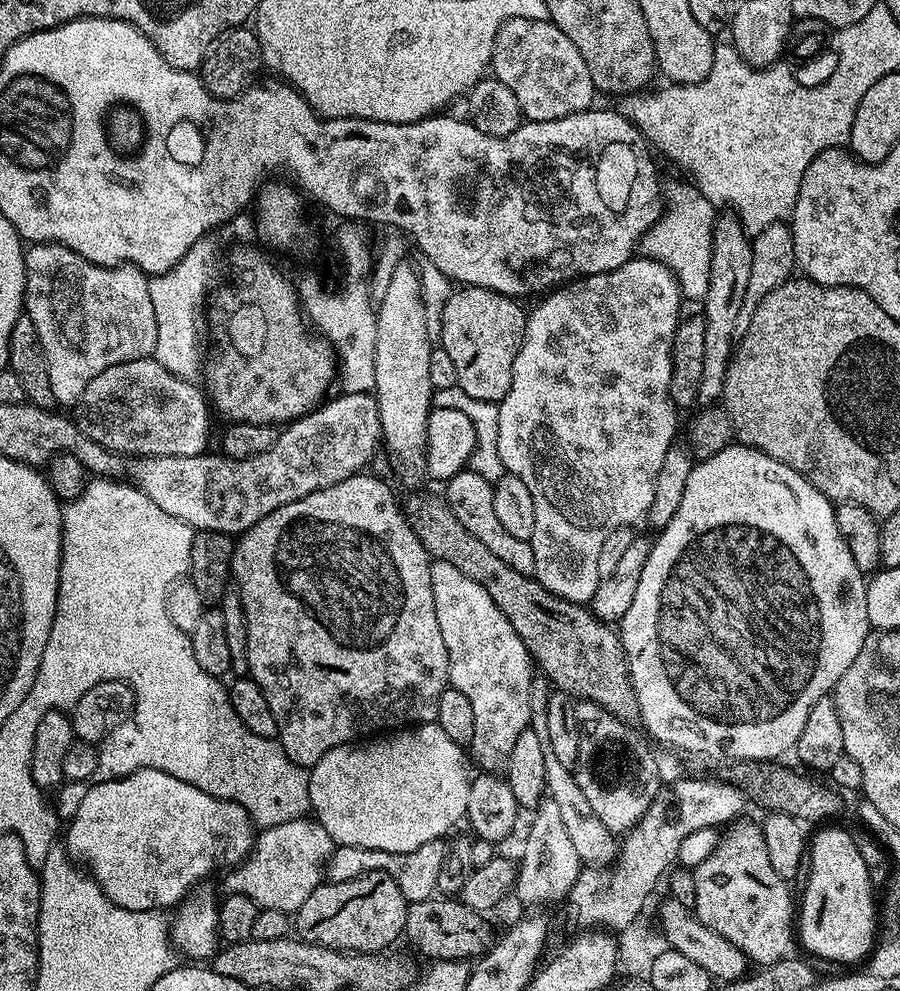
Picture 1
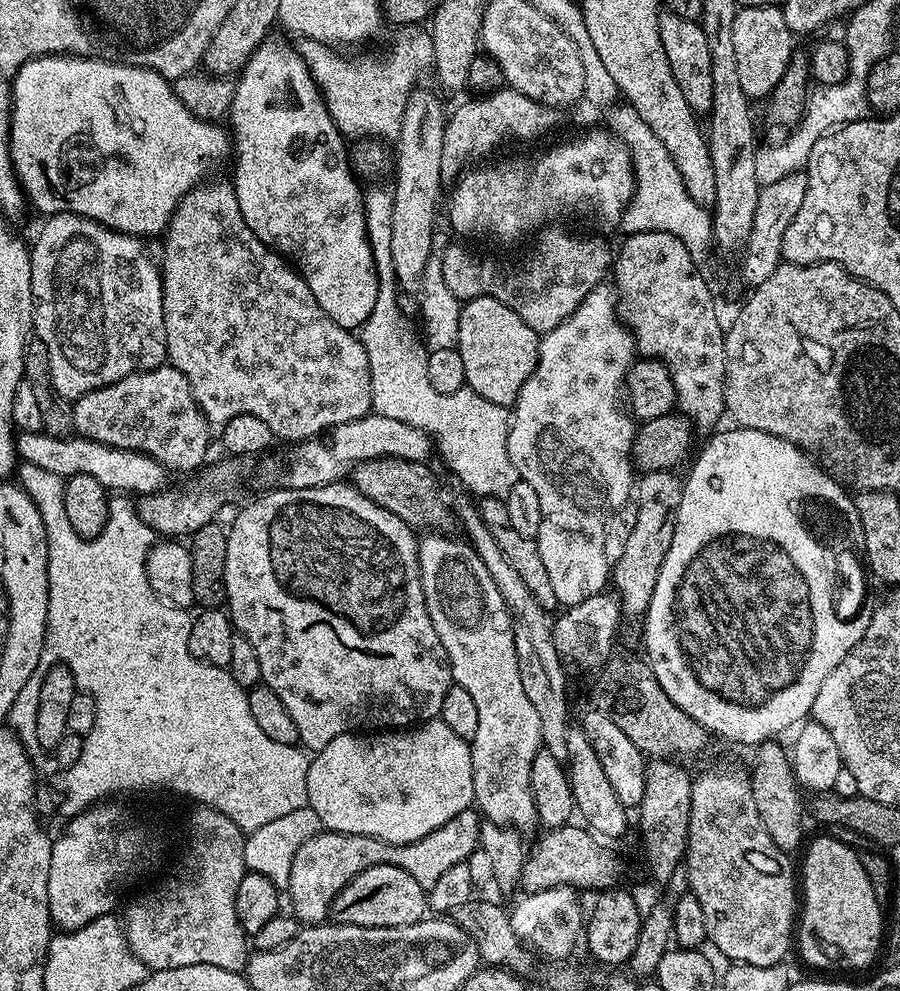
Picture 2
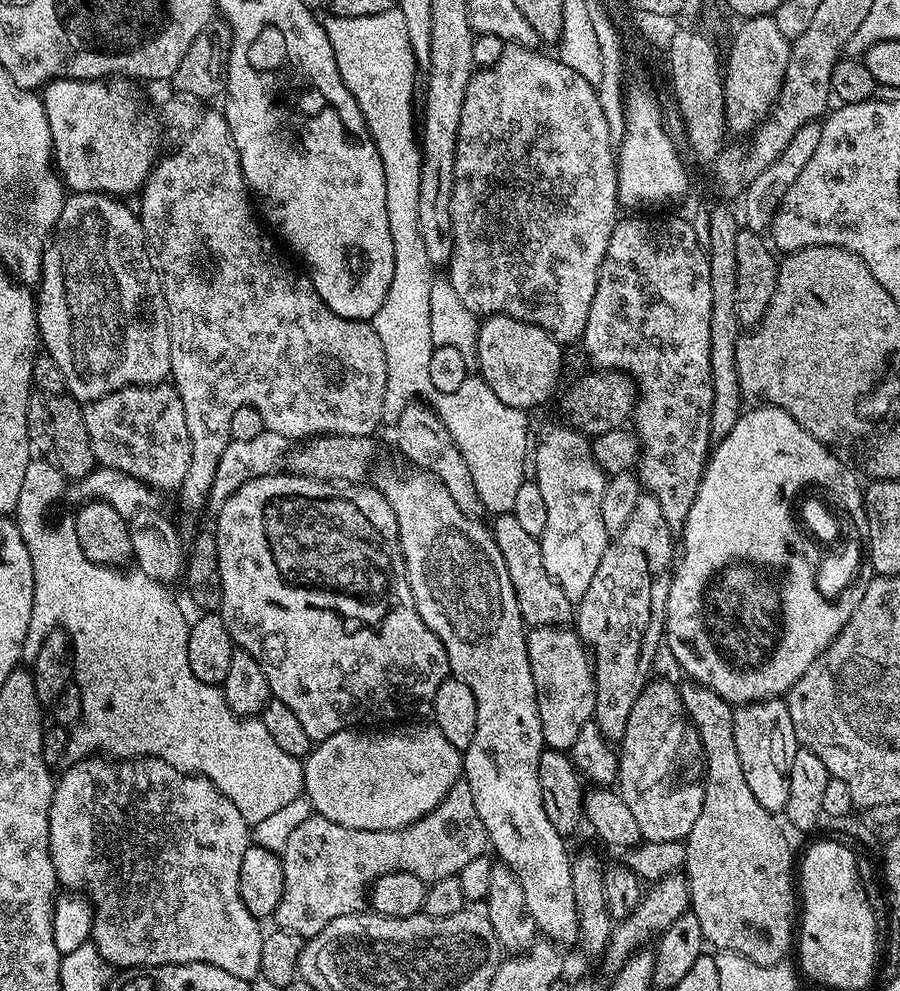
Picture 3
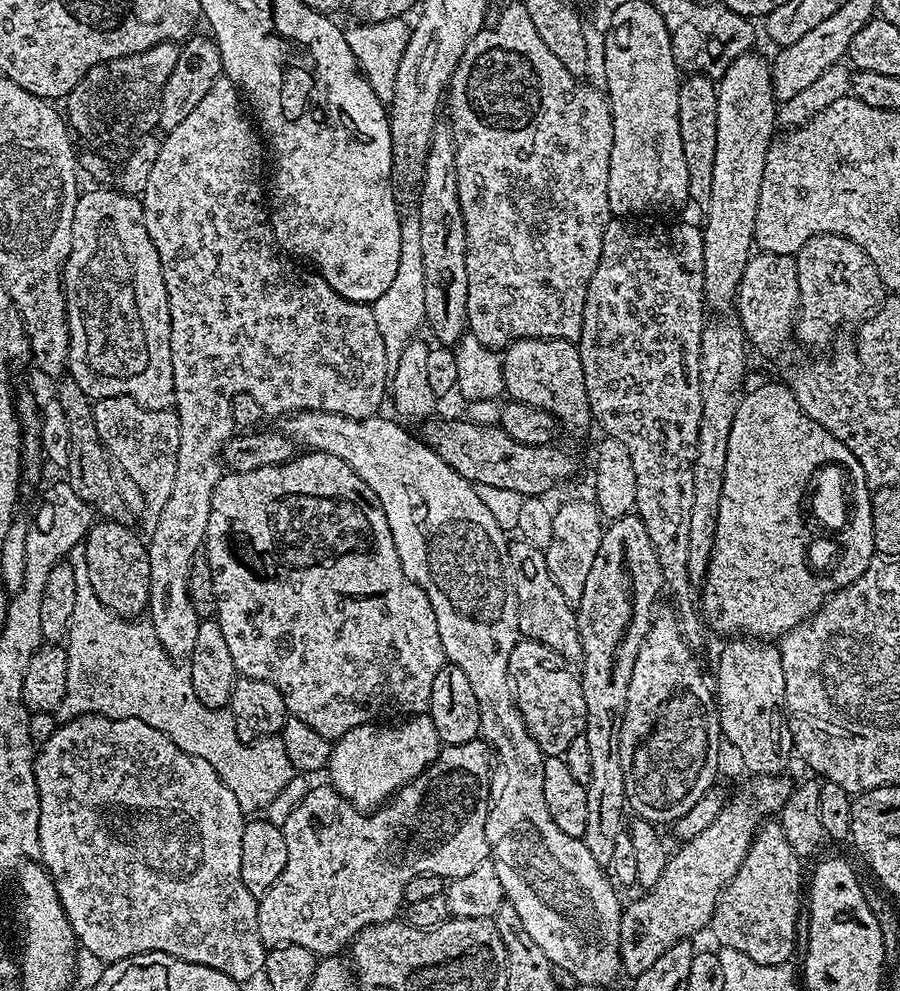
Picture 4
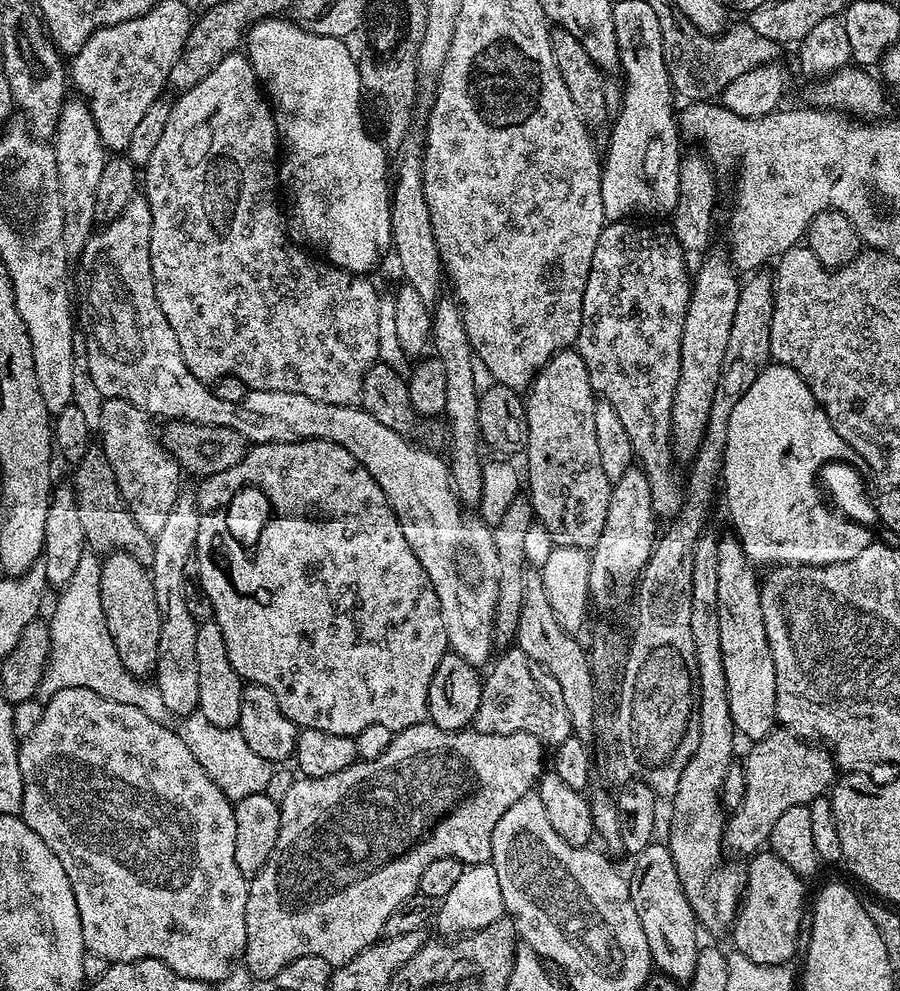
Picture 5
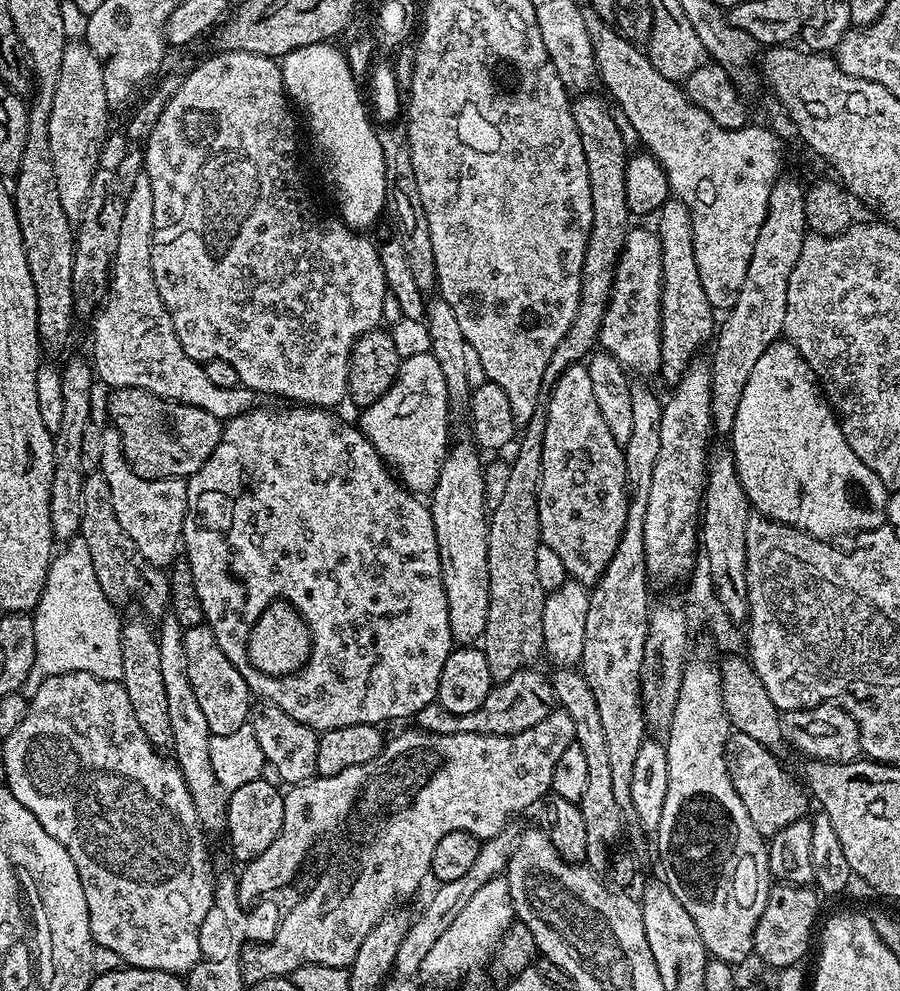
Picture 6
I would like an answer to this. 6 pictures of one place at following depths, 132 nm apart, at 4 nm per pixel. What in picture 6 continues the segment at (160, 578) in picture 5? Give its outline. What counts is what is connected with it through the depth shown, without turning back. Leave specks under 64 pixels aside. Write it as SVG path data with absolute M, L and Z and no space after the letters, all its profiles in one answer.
M165 614L159 617L158 655L169 706L170 730L174 734L174 742L172 743L170 752L174 757L176 767L179 768L181 774L184 776L186 786L190 790L190 798L194 802L194 810L198 814L198 822L204 827L205 833L223 833L228 827L226 814L228 813L229 793L225 792L224 787L218 782L214 774L214 766L210 766L210 737L212 737L212 731L206 726L206 718L202 715L202 709L198 707L198 698L194 698L194 690L190 687L190 680L186 678L186 650L182 650L183 637L184 628L178 622L178 618L174 618L171 614Z

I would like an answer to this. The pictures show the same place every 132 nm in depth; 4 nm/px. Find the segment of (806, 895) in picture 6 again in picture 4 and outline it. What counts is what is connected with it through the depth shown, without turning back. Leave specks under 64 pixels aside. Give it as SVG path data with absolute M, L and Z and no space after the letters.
M779 822L761 824L734 878L722 890L710 933L720 948L739 950L762 966L789 963L796 952L796 923L802 920L801 857L790 850Z

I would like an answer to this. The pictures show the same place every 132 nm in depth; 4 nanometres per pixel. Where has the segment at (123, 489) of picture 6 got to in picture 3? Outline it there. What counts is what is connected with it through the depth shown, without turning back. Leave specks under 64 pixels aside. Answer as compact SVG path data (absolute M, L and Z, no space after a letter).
M171 383L134 384L131 388L114 390L102 398L87 401L83 410L97 465L122 470L122 474L138 478L153 490L179 489L182 478L186 478L186 470L190 470L190 430L186 430L186 410L182 406L182 398Z

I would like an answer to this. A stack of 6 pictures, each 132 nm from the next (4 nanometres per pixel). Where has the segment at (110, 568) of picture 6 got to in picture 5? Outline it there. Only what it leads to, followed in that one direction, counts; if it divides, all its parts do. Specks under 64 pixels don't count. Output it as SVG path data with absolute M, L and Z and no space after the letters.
M90 446L86 454L74 466L76 472L70 477L73 490L76 491L78 515L82 522L84 539L87 547L96 554L125 552L130 558L138 558L145 566L151 565L154 558L154 540L134 522L134 514L126 506L122 494L118 490L118 482L114 478L114 470L110 470L110 462L103 449Z

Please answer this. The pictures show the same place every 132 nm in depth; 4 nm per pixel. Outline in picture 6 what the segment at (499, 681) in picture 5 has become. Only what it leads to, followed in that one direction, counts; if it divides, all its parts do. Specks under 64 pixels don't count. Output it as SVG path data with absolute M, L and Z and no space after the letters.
M525 670L514 674L505 684L496 684L491 694L482 702L474 714L455 716L450 714L439 702L426 706L414 717L414 724L419 731L434 734L486 734L487 736L513 736L530 726L538 726L542 718L554 711L554 697L549 677L539 676L536 670Z

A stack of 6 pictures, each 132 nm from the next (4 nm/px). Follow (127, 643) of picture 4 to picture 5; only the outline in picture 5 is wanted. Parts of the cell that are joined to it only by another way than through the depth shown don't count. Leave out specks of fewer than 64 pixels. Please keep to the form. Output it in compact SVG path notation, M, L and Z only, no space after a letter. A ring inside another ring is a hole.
M84 551L82 559L78 561L78 570L74 570L74 578L70 578L67 586L57 595L60 597L56 600L52 620L47 621L52 643L48 669L44 671L35 699L47 702L58 690L85 688L94 690L94 694L102 694L102 698L126 702L126 706L138 706L138 710L142 710L142 714L150 714L150 718L167 721L170 713L166 702L162 702L162 694L156 689L155 683L132 676L130 670L122 666L118 650L114 650L114 642L106 630L106 618L102 614L100 561L99 555ZM194 711L179 721L178 731L182 742L190 746L190 754L198 758L198 762L206 770L206 774L233 802L242 798L250 798L250 794L265 791L272 780L273 765L267 760L258 758L250 746L246 746L246 738L236 728L214 726L214 722L206 722L201 712Z

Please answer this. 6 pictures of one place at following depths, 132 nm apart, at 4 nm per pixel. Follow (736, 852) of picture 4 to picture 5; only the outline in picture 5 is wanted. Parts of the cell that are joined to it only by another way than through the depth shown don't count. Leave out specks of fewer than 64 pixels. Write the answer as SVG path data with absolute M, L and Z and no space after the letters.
M774 730L751 745L744 766L744 793L742 802L727 817L724 842L736 852L755 854L767 845L770 830L779 816L790 806L811 804L814 798L825 795L838 776L832 753L816 742L801 740L787 730Z

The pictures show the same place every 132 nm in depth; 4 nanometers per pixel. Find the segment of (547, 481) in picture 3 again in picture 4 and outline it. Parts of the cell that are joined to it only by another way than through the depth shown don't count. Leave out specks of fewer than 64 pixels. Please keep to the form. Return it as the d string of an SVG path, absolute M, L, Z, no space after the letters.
M591 499L568 500L561 508L555 509L554 538L550 538L550 546L544 557L550 578L554 578L554 583L558 590L562 590L568 604L579 605L582 590L586 590L586 577L590 574L590 566L594 566L594 558L603 536L602 517Z

